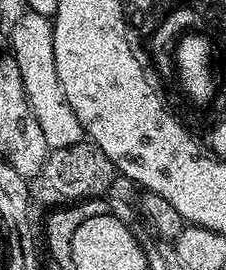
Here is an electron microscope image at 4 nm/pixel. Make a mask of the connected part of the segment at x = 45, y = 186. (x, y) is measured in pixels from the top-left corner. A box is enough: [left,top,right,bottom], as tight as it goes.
[29,139,117,211]

